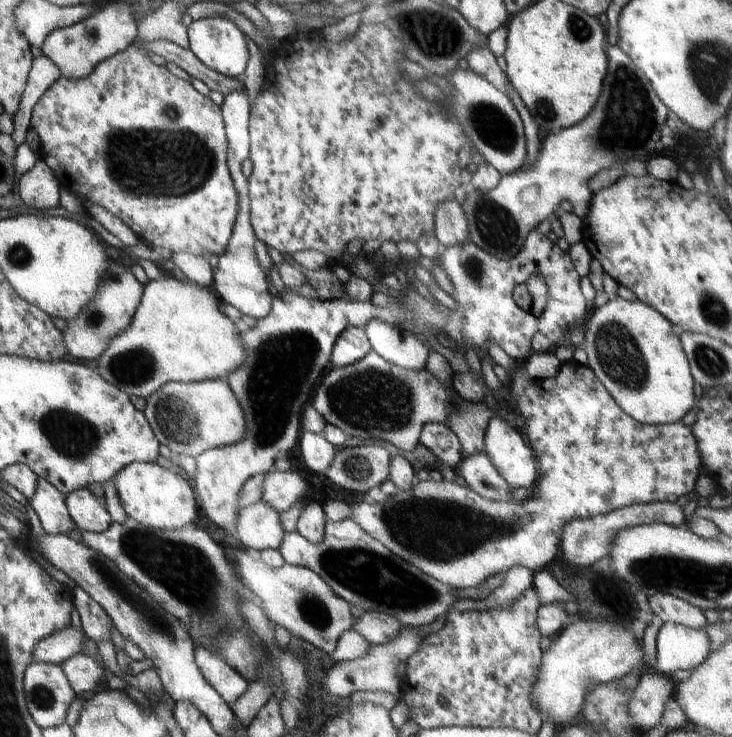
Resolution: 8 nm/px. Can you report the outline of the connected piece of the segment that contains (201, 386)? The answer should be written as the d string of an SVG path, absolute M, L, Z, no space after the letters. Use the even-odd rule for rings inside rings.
M216 378L200 380L200 382L166 382L152 396L146 398L146 407L142 412L159 444L166 445L176 455L188 455L194 459L210 448L240 442L246 434L244 412L224 379Z

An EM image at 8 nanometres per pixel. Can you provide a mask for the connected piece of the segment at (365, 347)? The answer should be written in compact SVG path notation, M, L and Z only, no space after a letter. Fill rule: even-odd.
M349 327L336 341L332 349L331 363L335 368L350 366L363 359L370 351L372 348L364 331Z

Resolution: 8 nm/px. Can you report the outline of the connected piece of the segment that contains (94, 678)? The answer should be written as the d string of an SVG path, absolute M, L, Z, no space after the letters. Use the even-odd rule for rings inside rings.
M76 654L60 664L66 680L75 695L91 695L102 686L102 678L107 677L108 671L94 658Z

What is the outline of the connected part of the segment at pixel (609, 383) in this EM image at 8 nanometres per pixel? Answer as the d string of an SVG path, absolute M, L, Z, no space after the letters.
M615 297L604 306L596 307L592 318L588 320L583 350L587 355L587 366L602 382L604 388L614 398L614 402L628 416L636 418L636 422L648 425L679 422L695 406L696 397L693 392L695 382L682 342L677 336L677 329L668 318L664 318L652 306L640 300L628 302L621 297Z

